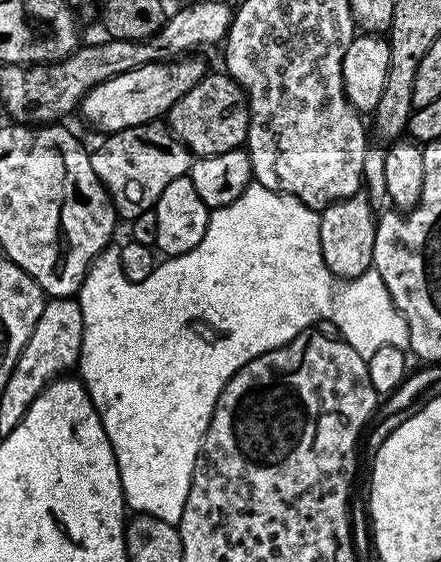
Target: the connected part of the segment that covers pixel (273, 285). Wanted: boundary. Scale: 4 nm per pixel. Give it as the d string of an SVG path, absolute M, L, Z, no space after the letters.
M250 184L243 196L223 208L212 211L209 215L207 232L191 252L180 254L174 258L166 257L158 261L157 267L147 276L147 280L142 282L132 282L123 276L123 268L119 264L119 252L121 246L110 244L105 247L103 252L99 252L97 259L90 264L89 270L85 273L85 279L81 285L81 290L75 295L77 302L83 312L83 344L81 345L81 361L79 363L80 381L85 383L85 390L91 396L95 408L101 414L101 423L107 432L107 440L111 440L111 448L115 452L115 460L119 464L119 476L123 484L125 501L130 511L137 514L146 514L152 518L163 520L167 524L176 526L183 516L183 508L187 504L187 492L191 488L193 479L193 469L197 463L197 457L201 451L201 445L205 439L207 428L211 424L211 416L217 407L217 401L225 386L239 372L241 366L247 365L251 360L263 356L280 346L286 346L291 340L306 333L317 321L322 318L323 321L333 321L337 325L336 333L340 335L343 341L359 356L366 359L379 351L379 348L401 349L404 352L409 350L409 329L407 320L395 308L391 300L391 292L387 292L387 284L383 284L383 276L379 272L370 268L359 276L342 281L339 285L338 279L334 278L333 273L323 264L323 252L319 244L319 220L320 213L311 209L307 204L303 204L295 196L282 194L271 188L263 188L256 184Z

